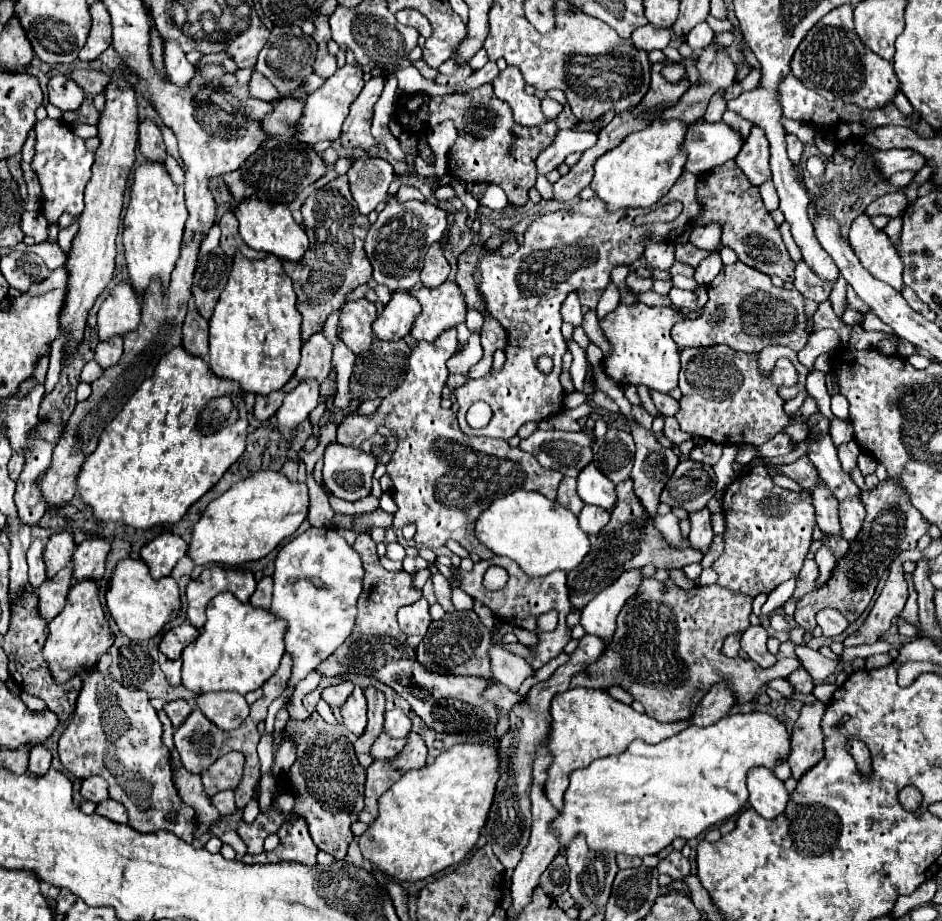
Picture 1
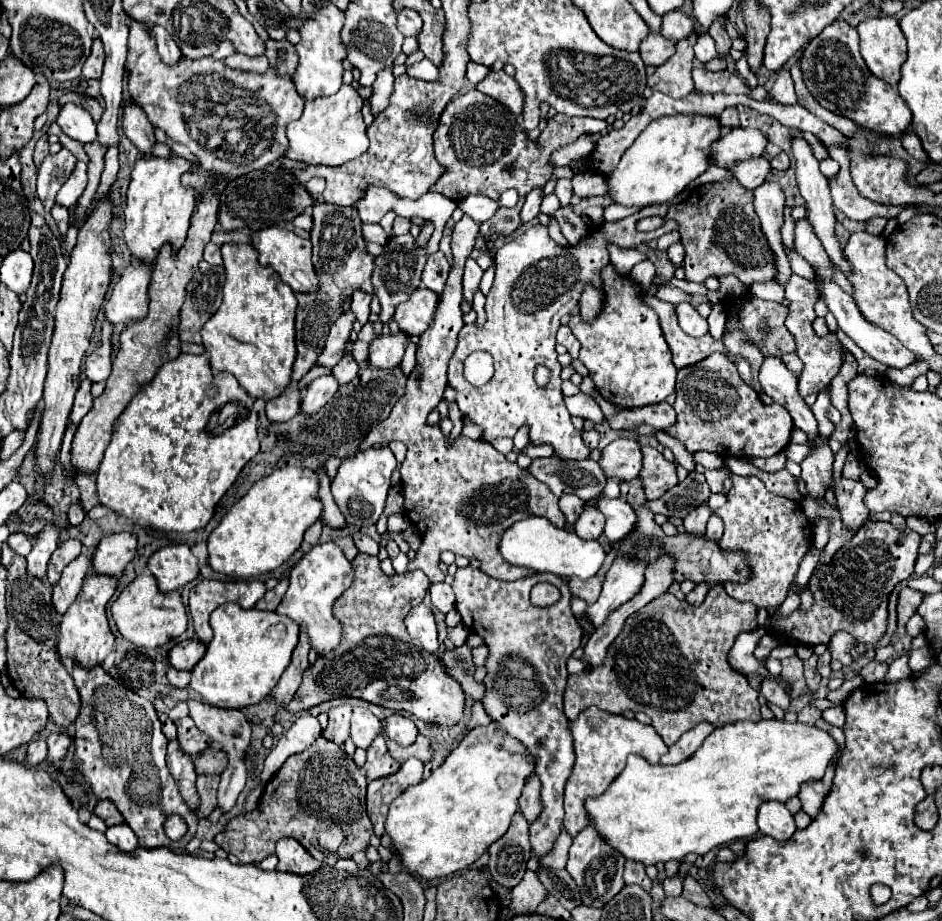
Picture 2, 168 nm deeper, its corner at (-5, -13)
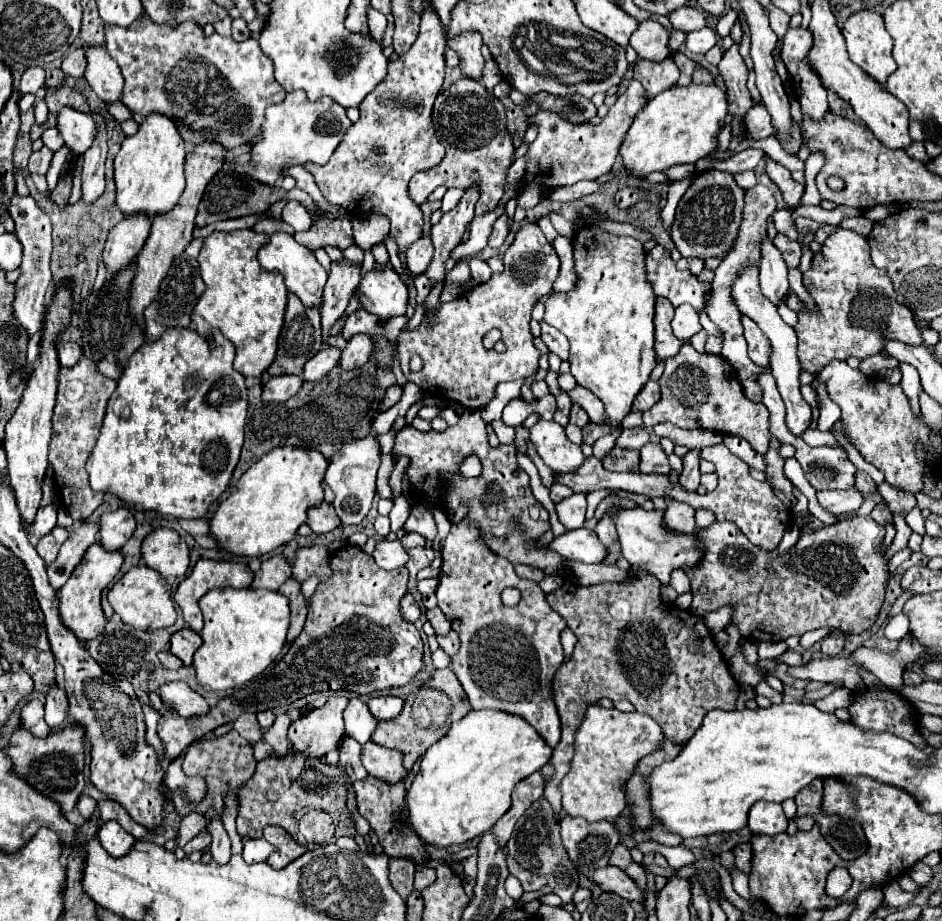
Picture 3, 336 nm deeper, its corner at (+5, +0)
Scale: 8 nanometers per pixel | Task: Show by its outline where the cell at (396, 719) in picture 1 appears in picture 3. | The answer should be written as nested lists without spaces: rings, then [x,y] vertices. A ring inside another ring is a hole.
[[[379,696],[379,698],[371,698],[367,706],[377,720],[387,720],[387,718],[397,718],[397,714],[401,714],[403,700],[395,696]]]

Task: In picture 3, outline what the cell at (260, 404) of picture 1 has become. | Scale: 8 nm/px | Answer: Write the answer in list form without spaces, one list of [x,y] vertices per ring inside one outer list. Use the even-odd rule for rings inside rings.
[[[283,374],[281,378],[271,378],[267,384],[263,384],[263,400],[265,402],[287,402],[291,396],[295,396],[301,388],[301,378],[293,374]]]

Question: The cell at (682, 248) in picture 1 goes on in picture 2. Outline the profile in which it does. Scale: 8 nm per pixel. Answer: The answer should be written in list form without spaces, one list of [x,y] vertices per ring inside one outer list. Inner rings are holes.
[[[735,179],[705,183],[693,189],[689,199],[669,207],[667,215],[679,225],[681,243],[685,247],[685,277],[689,281],[703,283],[707,277],[723,275],[735,275],[745,285],[773,281],[775,263],[753,209],[753,191]]]

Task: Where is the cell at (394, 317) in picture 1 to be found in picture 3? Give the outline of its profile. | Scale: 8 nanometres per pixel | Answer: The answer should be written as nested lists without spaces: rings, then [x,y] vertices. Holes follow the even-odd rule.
[[[357,334],[353,340],[347,342],[347,348],[341,354],[341,368],[351,370],[351,368],[363,366],[365,362],[369,362],[373,350],[375,350],[375,346],[373,346],[371,336]]]

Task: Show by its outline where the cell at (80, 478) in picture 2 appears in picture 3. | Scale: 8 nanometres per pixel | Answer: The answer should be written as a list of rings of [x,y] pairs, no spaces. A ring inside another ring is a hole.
[[[81,358],[71,368],[61,368],[57,406],[53,412],[53,436],[49,444],[49,462],[55,468],[55,486],[61,496],[61,504],[67,508],[75,522],[83,522],[93,514],[93,510],[103,502],[104,493],[95,494],[89,488],[85,462],[91,456],[91,450],[99,438],[101,422],[105,416],[105,406],[113,394],[117,382],[105,378],[97,372],[97,364],[89,358]]]

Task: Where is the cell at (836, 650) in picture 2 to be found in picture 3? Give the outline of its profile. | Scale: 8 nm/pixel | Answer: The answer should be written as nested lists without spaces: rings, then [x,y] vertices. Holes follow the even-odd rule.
[[[825,638],[821,640],[821,652],[825,656],[839,656],[843,650],[843,642],[845,638]]]

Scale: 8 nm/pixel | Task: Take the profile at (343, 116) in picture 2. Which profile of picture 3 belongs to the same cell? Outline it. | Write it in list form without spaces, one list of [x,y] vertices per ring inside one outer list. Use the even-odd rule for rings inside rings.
[[[295,90],[287,94],[281,104],[267,108],[263,122],[263,140],[253,144],[251,148],[253,170],[249,170],[247,174],[263,184],[273,186],[281,170],[287,166],[305,162],[325,164],[333,156],[333,150],[337,150],[337,146],[341,144],[341,138],[345,136],[345,130],[349,130],[351,124],[353,122],[347,118],[345,108],[333,102],[333,98],[309,102],[303,90]]]

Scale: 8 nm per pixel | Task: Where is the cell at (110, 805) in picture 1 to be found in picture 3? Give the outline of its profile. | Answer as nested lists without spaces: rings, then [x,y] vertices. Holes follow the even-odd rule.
[[[103,822],[99,826],[99,832],[97,832],[99,840],[101,840],[101,846],[115,858],[119,856],[125,856],[129,852],[129,848],[133,846],[135,838],[125,832],[119,822]]]

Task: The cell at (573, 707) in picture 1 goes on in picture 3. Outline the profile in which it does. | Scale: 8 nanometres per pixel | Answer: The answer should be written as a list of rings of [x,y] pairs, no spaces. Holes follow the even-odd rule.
[[[589,704],[575,734],[575,756],[571,768],[559,784],[565,814],[581,816],[589,822],[615,820],[627,806],[623,784],[633,774],[637,762],[653,752],[663,738],[659,724],[651,716],[639,712],[627,714],[617,708]]]

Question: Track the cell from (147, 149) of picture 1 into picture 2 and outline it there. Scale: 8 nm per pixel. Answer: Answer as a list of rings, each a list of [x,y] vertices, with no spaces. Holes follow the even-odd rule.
[[[129,101],[125,107],[123,107],[123,121],[121,121],[121,129],[123,133],[131,139],[131,143],[143,151],[145,155],[151,155],[151,147],[155,143],[155,137],[153,137],[153,125],[147,121],[143,109],[135,103],[135,101]]]

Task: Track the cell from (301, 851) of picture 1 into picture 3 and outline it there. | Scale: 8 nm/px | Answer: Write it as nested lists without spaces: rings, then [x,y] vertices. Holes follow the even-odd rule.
[[[267,826],[265,830],[265,840],[269,844],[273,844],[273,854],[267,858],[267,864],[271,864],[273,868],[285,868],[289,862],[293,862],[297,856],[303,856],[307,852],[305,846],[297,844],[285,830],[281,830],[279,826]]]

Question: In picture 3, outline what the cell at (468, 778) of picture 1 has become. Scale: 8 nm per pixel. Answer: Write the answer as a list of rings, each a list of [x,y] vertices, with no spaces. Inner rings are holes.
[[[471,710],[461,720],[453,722],[447,734],[425,752],[421,760],[421,770],[415,776],[405,796],[405,812],[397,812],[393,824],[397,830],[401,830],[403,826],[411,826],[423,844],[439,848],[465,844],[475,836],[483,836],[493,828],[493,824],[511,806],[513,786],[521,778],[527,778],[535,770],[541,770],[541,766],[545,766],[549,758],[551,750],[547,748],[545,740],[523,718],[497,710],[481,710],[481,712]]]

